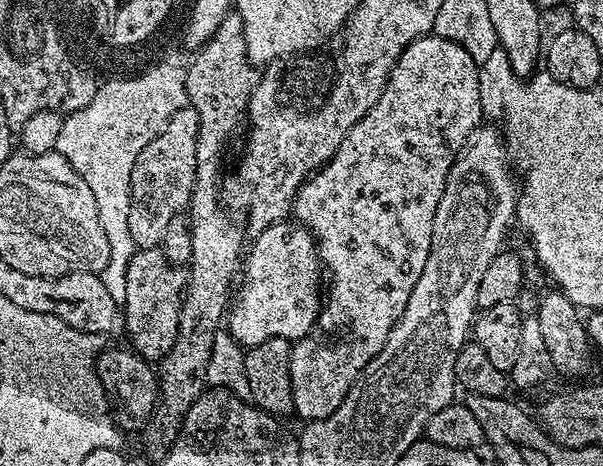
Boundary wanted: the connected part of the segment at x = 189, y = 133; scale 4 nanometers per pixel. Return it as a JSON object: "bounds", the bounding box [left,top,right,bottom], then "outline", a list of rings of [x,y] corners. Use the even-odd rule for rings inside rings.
{"bounds":[129,104,199,247],"outline":[[[189,104],[182,106],[165,124],[165,128],[145,148],[141,148],[141,156],[133,164],[131,177],[131,203],[129,204],[129,236],[133,236],[136,247],[158,247],[163,240],[163,233],[169,225],[169,220],[184,213],[190,207],[191,193],[195,187],[197,176],[197,138],[199,136],[199,121],[197,112]]]}

